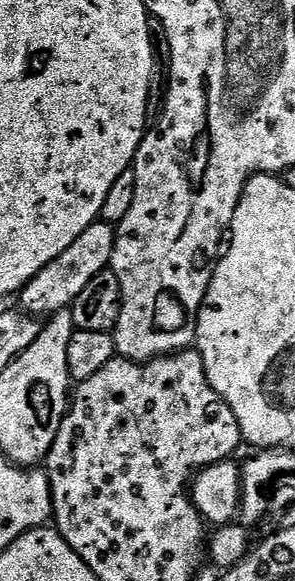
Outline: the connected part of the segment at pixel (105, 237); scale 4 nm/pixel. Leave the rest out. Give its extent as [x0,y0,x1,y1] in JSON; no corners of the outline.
[19,222,116,318]

